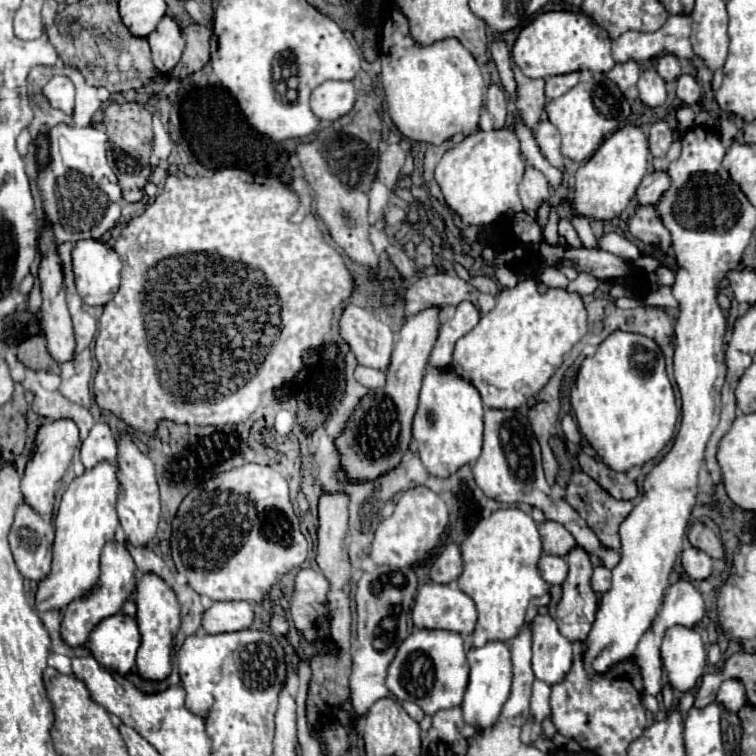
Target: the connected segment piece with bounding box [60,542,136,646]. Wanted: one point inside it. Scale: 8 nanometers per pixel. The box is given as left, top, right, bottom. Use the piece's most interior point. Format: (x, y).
(116, 583)

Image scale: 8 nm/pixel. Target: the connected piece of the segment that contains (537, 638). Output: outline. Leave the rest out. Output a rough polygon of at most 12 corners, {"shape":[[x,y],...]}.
{"shape":[[554,618],[532,622],[532,670],[558,684],[578,654]]}

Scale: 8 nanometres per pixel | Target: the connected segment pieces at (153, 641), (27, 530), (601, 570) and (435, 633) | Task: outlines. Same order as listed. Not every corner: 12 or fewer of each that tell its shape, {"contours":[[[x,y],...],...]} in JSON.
{"contours":[[[154,574],[138,580],[138,674],[172,670],[180,604]],[[28,504],[10,528],[24,578],[50,574],[54,528]],[[596,566],[592,590],[606,592],[610,588],[610,570]],[[412,632],[386,686],[426,714],[460,706],[468,662],[460,634]]]}

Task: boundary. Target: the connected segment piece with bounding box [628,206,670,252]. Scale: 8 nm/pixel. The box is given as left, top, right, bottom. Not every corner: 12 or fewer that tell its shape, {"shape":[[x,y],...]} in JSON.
{"shape":[[654,206],[636,208],[628,230],[644,244],[662,252],[670,232],[660,222]]}

